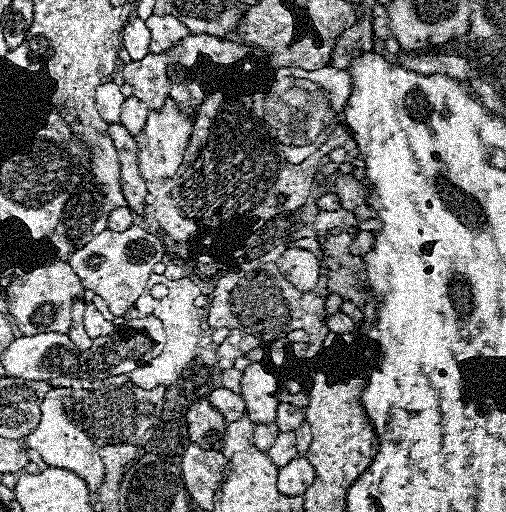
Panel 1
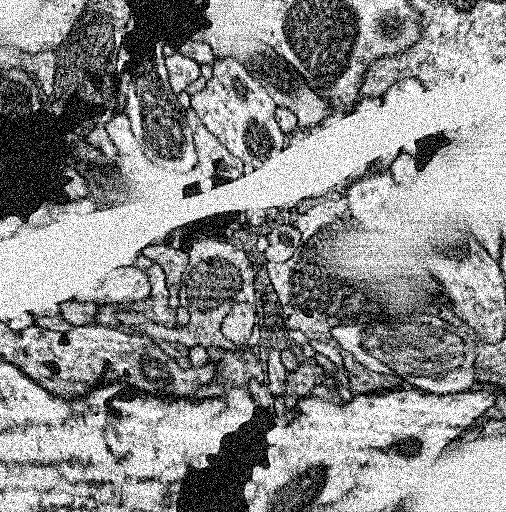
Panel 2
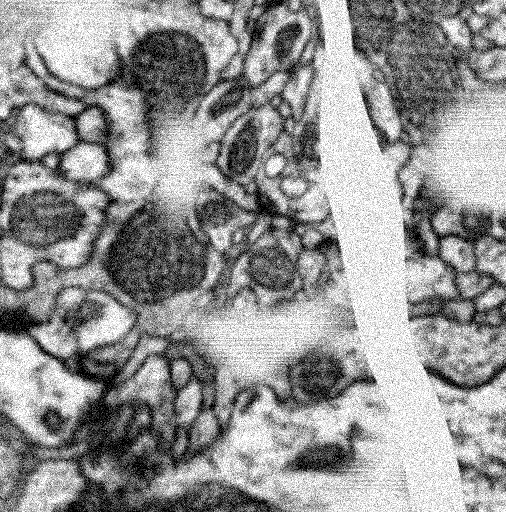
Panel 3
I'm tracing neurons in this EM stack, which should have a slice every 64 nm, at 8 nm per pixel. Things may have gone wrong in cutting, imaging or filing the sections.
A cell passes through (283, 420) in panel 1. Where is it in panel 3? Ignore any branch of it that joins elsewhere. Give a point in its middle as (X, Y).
(461, 310)

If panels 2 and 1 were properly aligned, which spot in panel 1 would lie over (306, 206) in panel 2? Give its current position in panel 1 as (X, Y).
(159, 227)

